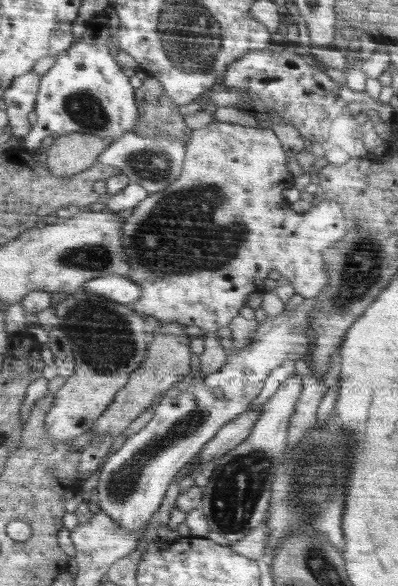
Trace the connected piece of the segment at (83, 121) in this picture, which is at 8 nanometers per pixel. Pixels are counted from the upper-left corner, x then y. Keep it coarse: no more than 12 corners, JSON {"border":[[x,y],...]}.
{"border":[[109,19],[43,78],[38,121],[117,141],[135,131],[133,87],[111,53]]}

